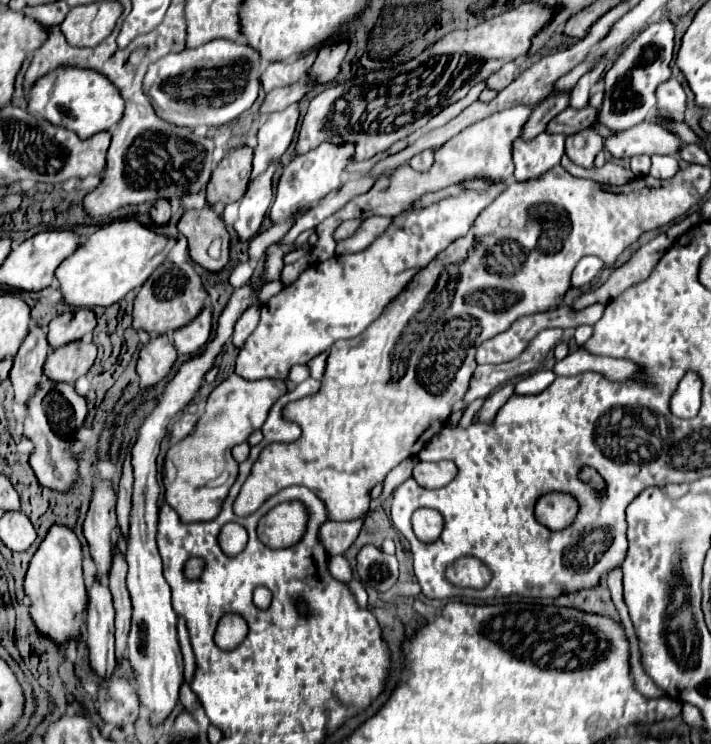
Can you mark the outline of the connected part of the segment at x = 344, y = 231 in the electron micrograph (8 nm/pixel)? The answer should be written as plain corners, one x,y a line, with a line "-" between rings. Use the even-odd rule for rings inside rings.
353,219
342,222
334,232
336,242
350,237
361,225
362,219

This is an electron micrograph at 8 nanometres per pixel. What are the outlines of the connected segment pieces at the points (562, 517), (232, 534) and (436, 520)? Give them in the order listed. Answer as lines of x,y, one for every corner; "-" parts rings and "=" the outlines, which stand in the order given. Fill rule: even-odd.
562,493
542,495
542,500
536,502
534,510
536,519
552,531
558,531
570,525
576,511
578,511
578,503
572,497
=
227,523
220,531
218,542
224,553
240,553
248,541
247,531
238,523
=
418,509
412,517
412,529
420,541
436,541
442,531
442,517
432,509

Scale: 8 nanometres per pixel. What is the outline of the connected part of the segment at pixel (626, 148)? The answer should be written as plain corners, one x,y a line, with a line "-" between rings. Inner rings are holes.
640,123
628,131
620,131
604,141
612,157
634,155
678,155
684,143
680,137
660,123

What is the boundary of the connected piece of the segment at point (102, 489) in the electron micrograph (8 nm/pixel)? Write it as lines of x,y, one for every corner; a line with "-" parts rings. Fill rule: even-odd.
110,481
96,483
90,511
84,521
84,537
90,545
92,561
96,563
94,579
100,583
110,573
114,561
112,531
116,531
116,525
116,493
112,491

